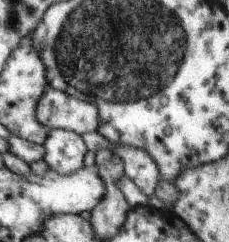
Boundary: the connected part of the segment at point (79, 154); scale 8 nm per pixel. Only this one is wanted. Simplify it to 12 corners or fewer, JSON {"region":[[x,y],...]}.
{"region":[[52,129],[43,160],[60,175],[84,166],[83,137]]}

